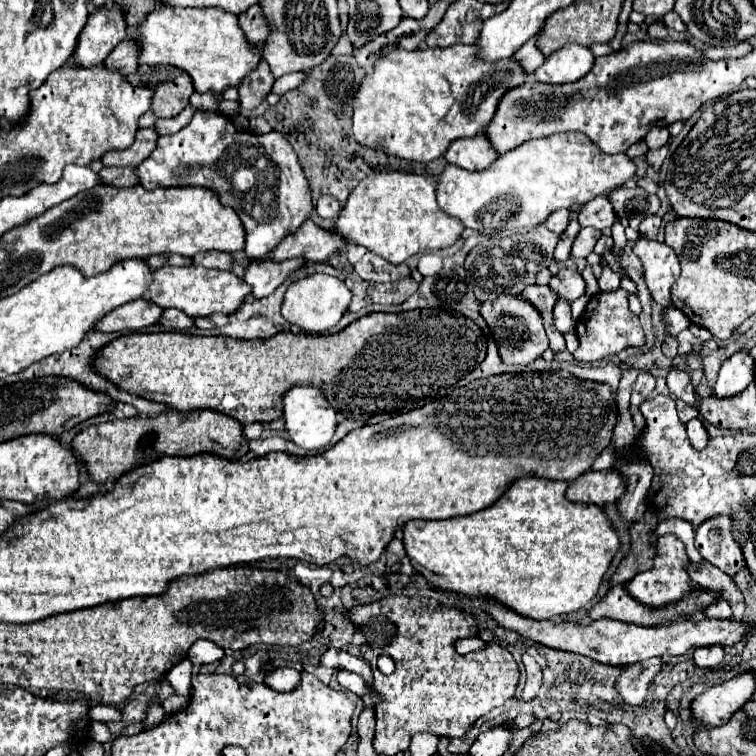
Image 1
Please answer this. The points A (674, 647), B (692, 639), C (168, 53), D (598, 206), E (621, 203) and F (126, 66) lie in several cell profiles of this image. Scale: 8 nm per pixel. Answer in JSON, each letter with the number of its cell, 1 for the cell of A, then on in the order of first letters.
{"A":1,"B":1,"C":2,"D":3,"E":4,"F":5}

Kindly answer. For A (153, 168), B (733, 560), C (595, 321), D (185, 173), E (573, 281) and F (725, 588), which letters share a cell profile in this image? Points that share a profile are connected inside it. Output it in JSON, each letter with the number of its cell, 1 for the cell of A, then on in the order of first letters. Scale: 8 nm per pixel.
{"A":1,"B":2,"C":3,"D":1,"E":4,"F":5}

